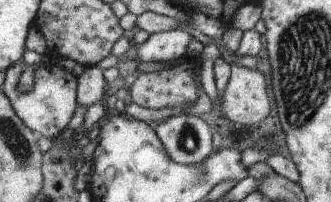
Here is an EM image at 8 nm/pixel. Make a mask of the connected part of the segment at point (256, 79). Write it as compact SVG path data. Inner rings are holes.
M231 65L229 78L219 99L221 116L240 125L252 125L270 113L264 75L255 69Z

